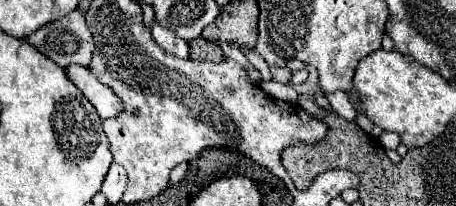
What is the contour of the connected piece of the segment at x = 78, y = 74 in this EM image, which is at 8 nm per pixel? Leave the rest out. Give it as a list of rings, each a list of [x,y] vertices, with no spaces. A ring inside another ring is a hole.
[[[68,65],[66,67],[66,75],[84,93],[84,97],[92,103],[92,107],[96,109],[96,113],[102,119],[110,119],[110,117],[116,117],[120,113],[120,99],[112,93],[112,89],[108,89],[106,85],[102,85],[90,73],[88,67]]]

